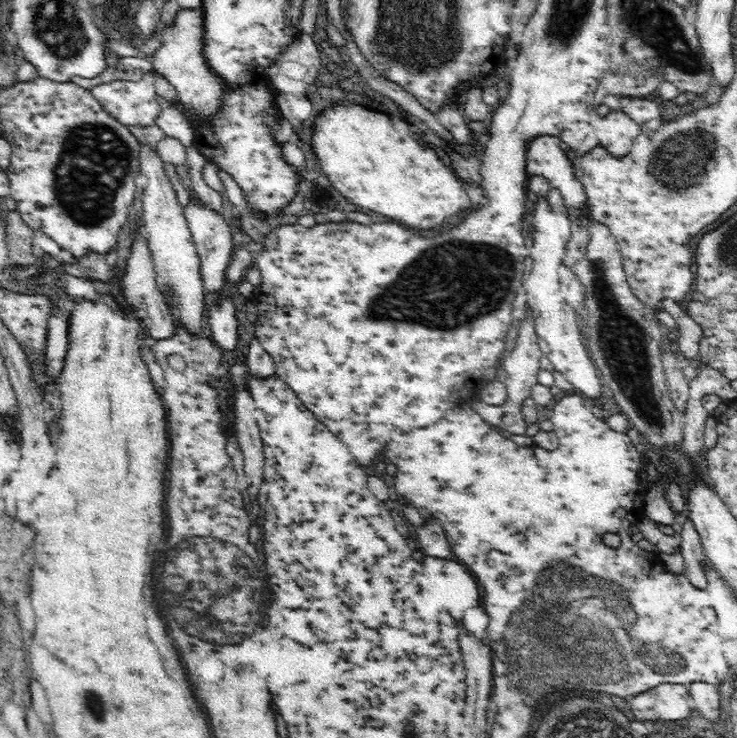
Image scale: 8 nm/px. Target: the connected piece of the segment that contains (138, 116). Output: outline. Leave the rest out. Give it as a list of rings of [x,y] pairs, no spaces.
[[[144,73],[138,81],[114,80],[98,84],[91,93],[104,110],[123,125],[152,125],[161,113],[161,99],[156,95],[153,73]]]

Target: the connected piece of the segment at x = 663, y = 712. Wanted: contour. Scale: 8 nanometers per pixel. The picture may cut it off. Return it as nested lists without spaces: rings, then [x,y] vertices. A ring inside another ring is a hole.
[[[671,682],[633,694],[628,700],[637,720],[682,720],[691,718],[688,697],[687,685]]]

